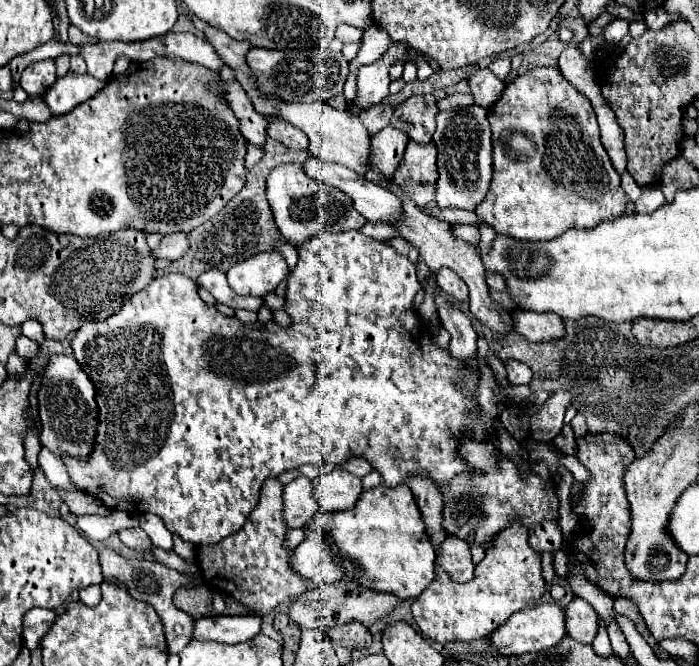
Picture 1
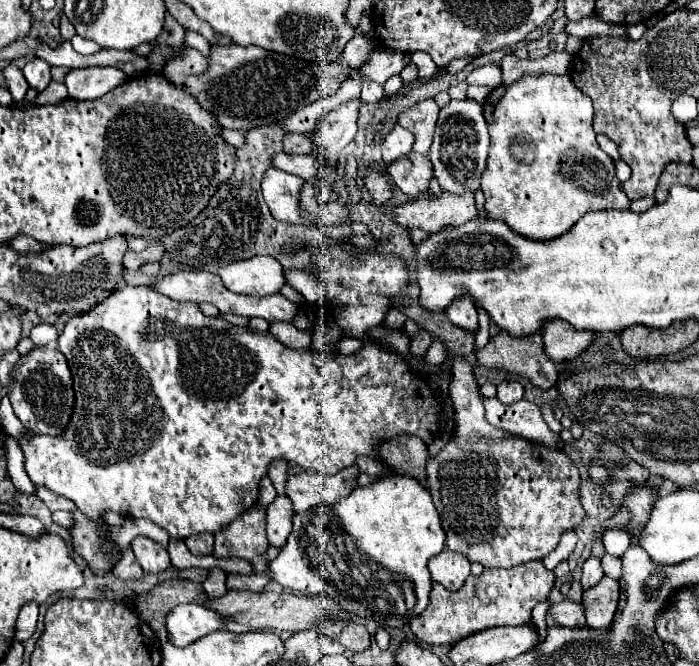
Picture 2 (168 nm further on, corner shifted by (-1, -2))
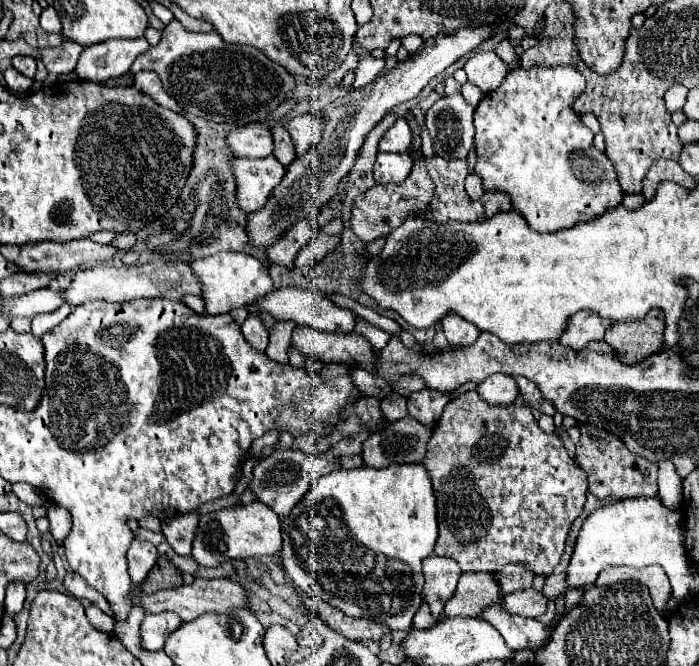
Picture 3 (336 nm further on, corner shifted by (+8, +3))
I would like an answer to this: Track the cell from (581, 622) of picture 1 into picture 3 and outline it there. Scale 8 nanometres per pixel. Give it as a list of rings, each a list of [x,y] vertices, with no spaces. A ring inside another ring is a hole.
[[[527,588],[527,590],[517,590],[507,594],[503,600],[503,606],[507,608],[507,612],[539,618],[541,614],[547,612],[547,598],[543,596],[543,592],[535,588]]]

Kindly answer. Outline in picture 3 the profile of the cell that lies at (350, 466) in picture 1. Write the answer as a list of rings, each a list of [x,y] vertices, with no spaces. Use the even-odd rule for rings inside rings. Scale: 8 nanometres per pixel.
[[[405,416],[397,422],[389,422],[383,430],[375,432],[375,436],[371,434],[363,442],[361,456],[371,468],[421,462],[429,438],[431,428],[425,428],[411,416]]]

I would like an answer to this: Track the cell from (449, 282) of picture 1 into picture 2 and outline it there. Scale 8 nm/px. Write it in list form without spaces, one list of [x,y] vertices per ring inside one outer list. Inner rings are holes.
[[[468,295],[456,297],[448,309],[446,309],[448,319],[452,321],[452,325],[466,329],[466,331],[478,331],[478,313],[474,309],[474,303]]]

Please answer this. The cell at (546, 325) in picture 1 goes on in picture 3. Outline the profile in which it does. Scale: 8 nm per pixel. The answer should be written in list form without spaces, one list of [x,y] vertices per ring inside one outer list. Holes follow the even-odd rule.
[[[577,312],[569,318],[567,328],[559,336],[559,344],[571,350],[581,350],[591,340],[603,340],[605,330],[611,324],[611,320],[599,320],[599,316],[595,316],[593,312]]]

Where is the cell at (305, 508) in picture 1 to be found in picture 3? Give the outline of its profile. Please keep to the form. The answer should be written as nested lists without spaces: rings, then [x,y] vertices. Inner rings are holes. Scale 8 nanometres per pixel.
[[[259,500],[249,506],[233,506],[233,508],[223,508],[219,512],[209,512],[199,522],[191,556],[197,564],[209,568],[215,568],[231,558],[275,556],[281,550],[279,528],[281,528],[279,516],[275,516],[275,512]]]

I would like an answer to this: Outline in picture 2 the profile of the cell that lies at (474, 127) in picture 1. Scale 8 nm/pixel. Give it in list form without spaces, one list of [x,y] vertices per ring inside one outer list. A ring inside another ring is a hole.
[[[450,101],[446,107],[440,109],[440,117],[436,123],[434,143],[430,149],[430,161],[434,165],[434,173],[442,191],[448,193],[468,193],[480,187],[480,175],[486,169],[488,157],[488,127],[482,115],[482,105],[476,101]]]

